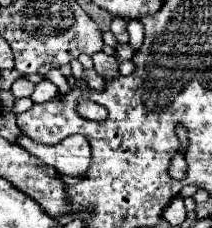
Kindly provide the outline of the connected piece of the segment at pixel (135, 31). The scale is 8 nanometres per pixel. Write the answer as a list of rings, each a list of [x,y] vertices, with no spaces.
[[[131,20],[127,30],[129,30],[129,46],[133,50],[139,50],[139,46],[143,42],[143,24],[139,20]]]

